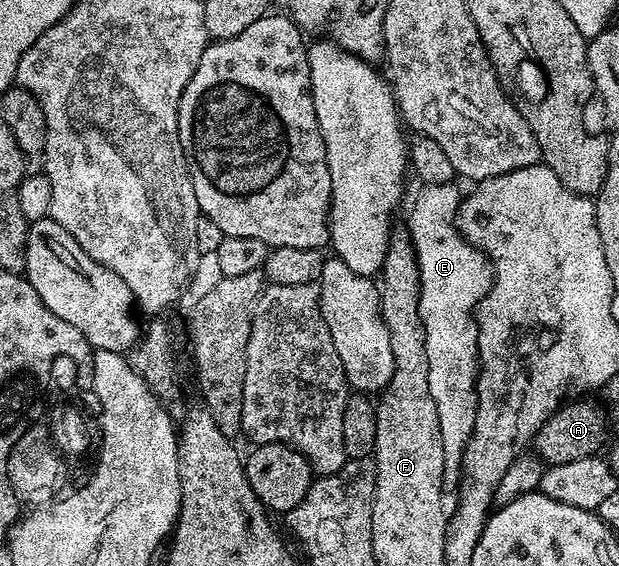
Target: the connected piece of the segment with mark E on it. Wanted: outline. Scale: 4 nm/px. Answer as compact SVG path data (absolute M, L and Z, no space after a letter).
M455 182L421 186L419 188L421 191L417 193L416 200L412 203L412 212L409 213L406 224L412 246L416 248L416 257L420 260L420 316L426 337L430 397L434 397L434 405L438 409L438 421L442 429L444 469L448 473L459 472L464 450L474 429L474 417L478 413L476 376L480 373L480 358L476 308L492 287L492 264L482 251L465 239L456 225L456 216L460 213L462 202L462 191L456 186Z

